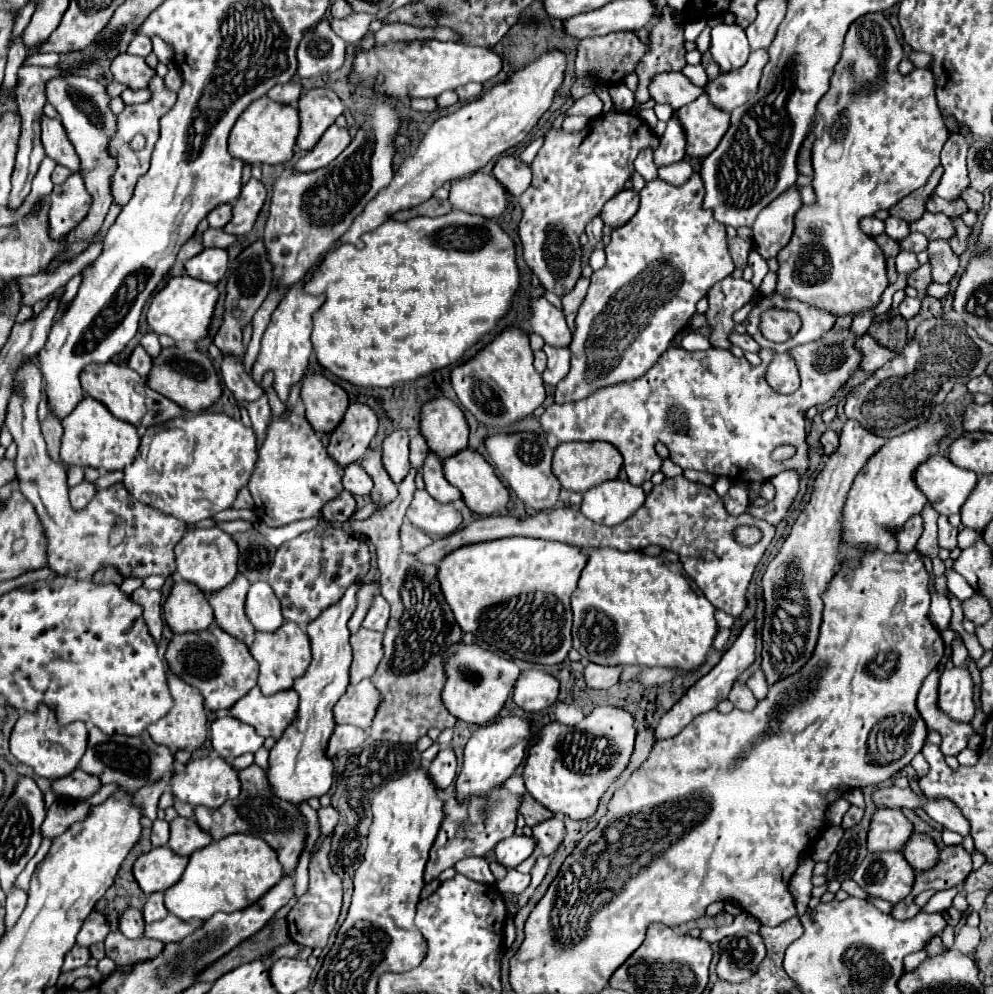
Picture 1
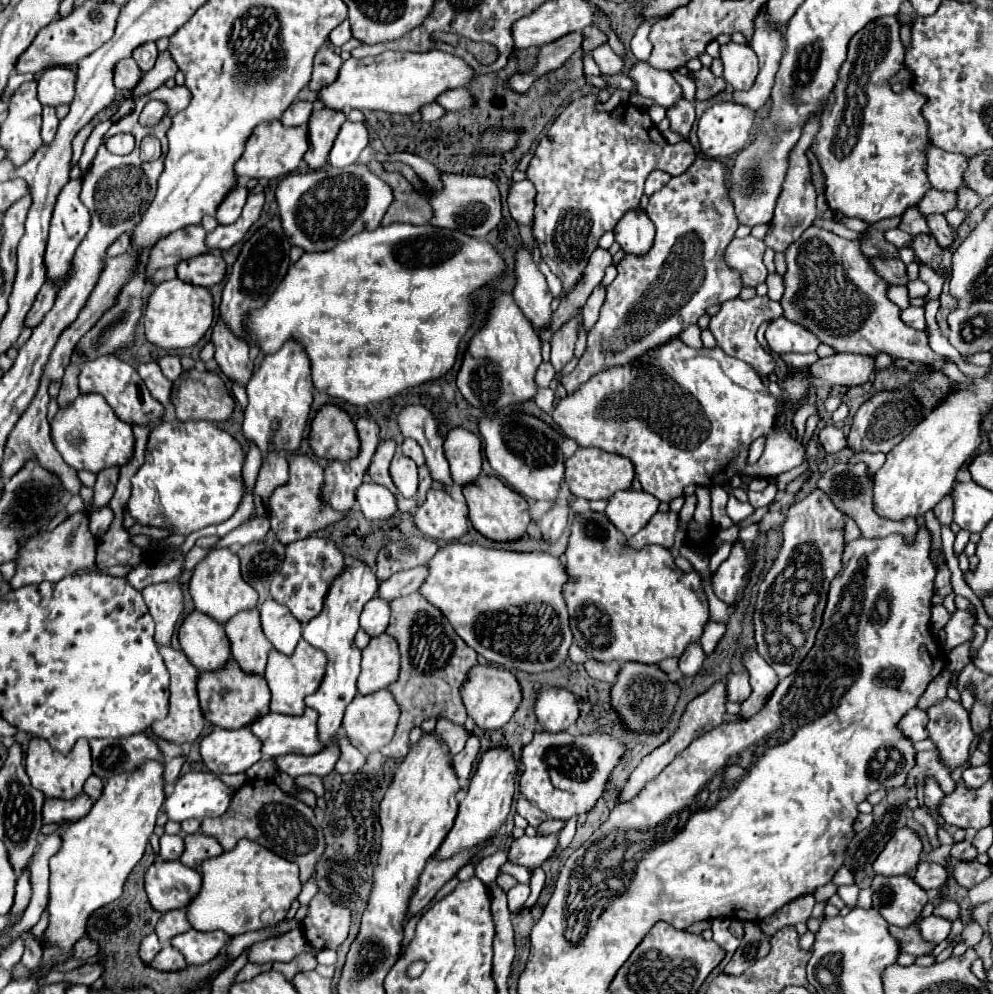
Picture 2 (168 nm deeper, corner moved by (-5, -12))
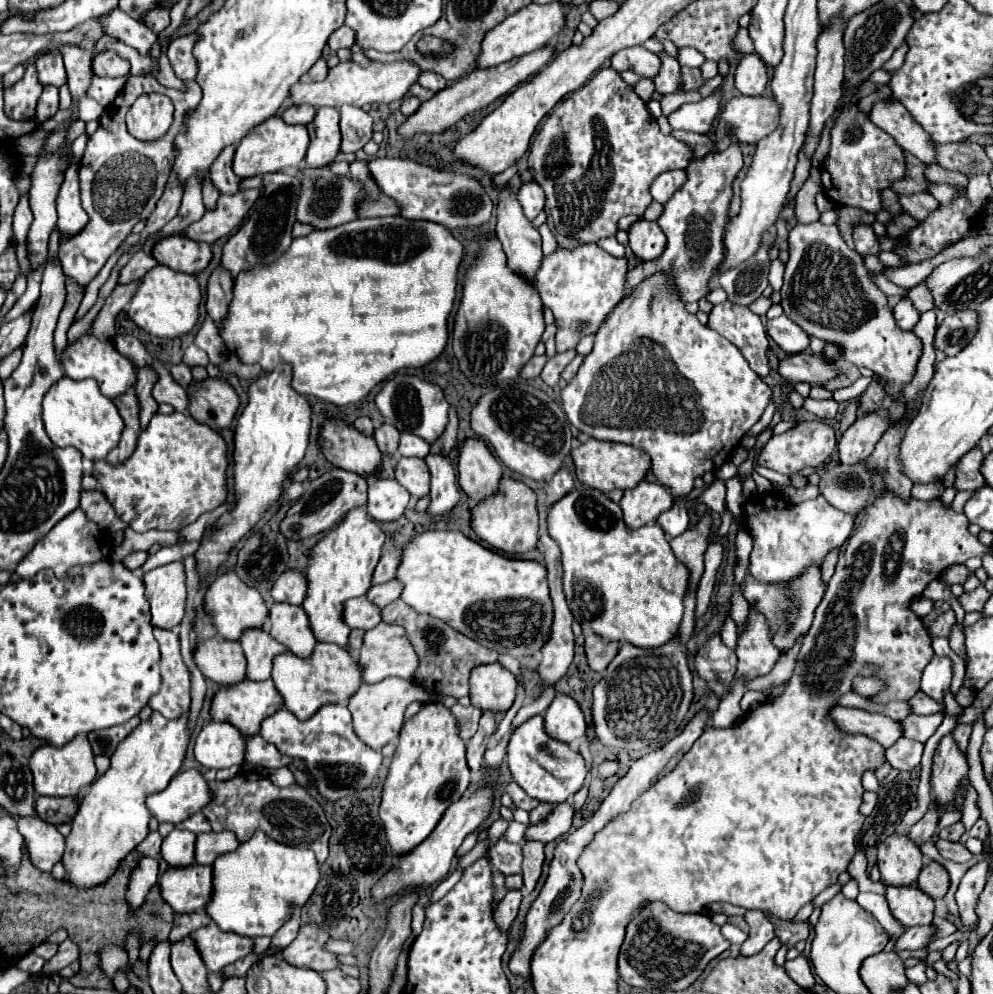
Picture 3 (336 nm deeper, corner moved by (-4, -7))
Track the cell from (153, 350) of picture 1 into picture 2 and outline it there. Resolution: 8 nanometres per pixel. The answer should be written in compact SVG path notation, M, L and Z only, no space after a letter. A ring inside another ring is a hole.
M164 356L164 358L158 360L158 364L160 364L160 368L162 368L162 372L164 372L164 376L168 380L176 382L176 378L180 378L182 366L180 366L180 358L178 356Z

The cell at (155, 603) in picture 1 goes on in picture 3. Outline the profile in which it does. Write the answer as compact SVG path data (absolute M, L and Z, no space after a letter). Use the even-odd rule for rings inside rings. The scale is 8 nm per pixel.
M181 561L167 563L161 567L151 569L145 573L145 597L151 605L151 615L153 615L153 627L157 629L173 629L181 623L185 615L185 567Z

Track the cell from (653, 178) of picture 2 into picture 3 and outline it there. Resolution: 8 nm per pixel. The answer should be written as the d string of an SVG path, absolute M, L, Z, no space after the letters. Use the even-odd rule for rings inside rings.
M665 171L659 177L655 177L653 185L651 185L651 197L653 201L667 201L667 197L671 197L671 193L675 193L675 189L679 185L683 185L685 181L685 171Z

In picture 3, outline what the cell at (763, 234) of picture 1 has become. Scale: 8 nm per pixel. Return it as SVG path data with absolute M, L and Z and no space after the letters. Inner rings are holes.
M833 19L831 27L825 29L819 39L817 39L817 69L815 69L815 93L813 93L813 99L811 99L811 121L809 121L809 129L805 133L805 141L803 141L803 153L805 157L811 161L813 155L815 155L815 149L819 145L819 139L821 139L821 133L825 129L825 121L835 113L837 109L837 103L841 99L841 85L843 85L843 21L839 19Z

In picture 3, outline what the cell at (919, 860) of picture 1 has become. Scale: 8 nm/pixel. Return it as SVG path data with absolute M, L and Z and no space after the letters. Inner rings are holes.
M931 861L929 865L923 865L919 879L917 879L917 887L927 893L933 899L941 899L947 889L949 889L949 875L945 871L945 867L937 861Z

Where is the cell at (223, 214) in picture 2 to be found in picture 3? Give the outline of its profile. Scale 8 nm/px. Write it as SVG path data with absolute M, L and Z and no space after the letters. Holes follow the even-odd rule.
M227 147L211 165L209 169L209 177L213 181L213 185L219 189L221 195L235 195L241 191L241 183L243 179L237 177L231 169L231 161L233 161L233 151L235 147Z

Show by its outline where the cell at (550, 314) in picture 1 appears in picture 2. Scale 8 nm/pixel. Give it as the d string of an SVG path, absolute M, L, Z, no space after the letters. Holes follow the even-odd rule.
M520 246L514 254L516 258L516 286L512 296L522 310L522 314L540 330L550 322L550 302L552 294L546 286L544 274L538 270L532 252L526 246Z

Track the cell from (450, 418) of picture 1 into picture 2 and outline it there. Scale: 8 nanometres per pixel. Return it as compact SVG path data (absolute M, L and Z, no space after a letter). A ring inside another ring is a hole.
M454 428L448 432L444 448L456 484L472 484L482 474L482 442L478 442L478 436L464 428Z

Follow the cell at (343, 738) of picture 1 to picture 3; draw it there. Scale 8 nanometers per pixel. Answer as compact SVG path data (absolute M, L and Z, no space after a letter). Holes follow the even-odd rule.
M259 735L249 737L245 765L259 765L259 767L265 767L265 769L279 769L279 767L287 767L295 761L297 759L279 753L279 749L275 749L275 745L263 741Z

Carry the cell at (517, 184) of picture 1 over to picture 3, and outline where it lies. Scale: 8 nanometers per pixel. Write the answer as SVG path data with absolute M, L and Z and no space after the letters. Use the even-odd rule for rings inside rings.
M527 181L527 183L523 183L521 189L517 191L517 201L521 203L525 217L527 217L529 221L533 221L533 219L543 211L545 195L543 195L543 189L541 189L535 181Z

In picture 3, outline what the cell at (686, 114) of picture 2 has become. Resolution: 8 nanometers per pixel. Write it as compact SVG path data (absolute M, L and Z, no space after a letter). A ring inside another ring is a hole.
M667 53L661 55L663 67L659 77L655 77L655 91L659 95L671 95L677 91L683 91L683 77L681 77L681 65L677 59L669 57Z

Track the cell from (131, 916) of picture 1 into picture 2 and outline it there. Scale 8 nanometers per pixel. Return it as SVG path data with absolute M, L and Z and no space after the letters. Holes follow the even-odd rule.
M148 934L142 944L140 944L140 958L144 960L144 964L150 964L152 958L160 952L160 940L156 938L156 934Z

